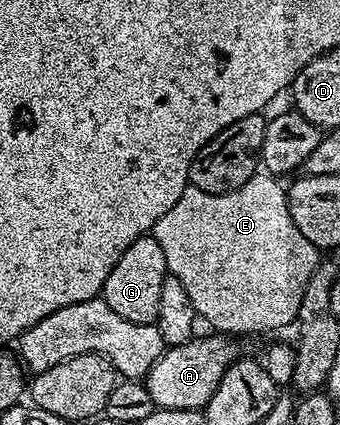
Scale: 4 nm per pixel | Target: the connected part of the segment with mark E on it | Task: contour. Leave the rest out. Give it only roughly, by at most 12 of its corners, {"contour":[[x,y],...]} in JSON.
{"contour":[[272,174],[155,222],[214,333],[297,320],[319,249]]}

